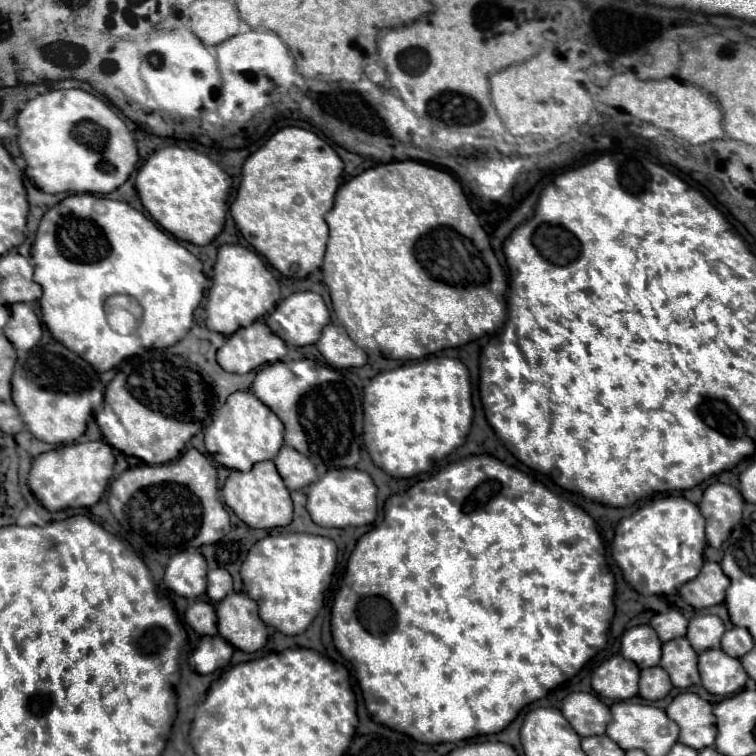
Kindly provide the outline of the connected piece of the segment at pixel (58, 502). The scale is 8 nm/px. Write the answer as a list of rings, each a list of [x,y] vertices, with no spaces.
[[[86,441],[59,446],[38,455],[32,461],[28,485],[34,497],[48,511],[60,511],[66,507],[92,507],[102,499],[113,476],[114,464],[112,447],[104,441]]]

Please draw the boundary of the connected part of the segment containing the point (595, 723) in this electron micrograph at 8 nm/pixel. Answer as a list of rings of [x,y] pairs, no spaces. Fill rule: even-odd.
[[[570,693],[562,703],[562,715],[580,737],[604,735],[612,719],[610,709],[592,693]]]

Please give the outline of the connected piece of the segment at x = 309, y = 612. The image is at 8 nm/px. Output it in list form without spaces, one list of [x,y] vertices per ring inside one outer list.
[[[288,533],[260,539],[248,551],[248,557],[240,567],[240,575],[246,595],[256,599],[260,607],[260,619],[284,635],[298,635],[304,633],[318,615],[334,567],[336,543],[332,539],[308,533]]]

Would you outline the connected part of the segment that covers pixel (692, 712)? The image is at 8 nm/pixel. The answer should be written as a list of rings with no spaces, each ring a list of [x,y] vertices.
[[[680,693],[666,707],[666,715],[680,727],[680,743],[700,751],[714,745],[716,717],[712,705],[696,693]]]

